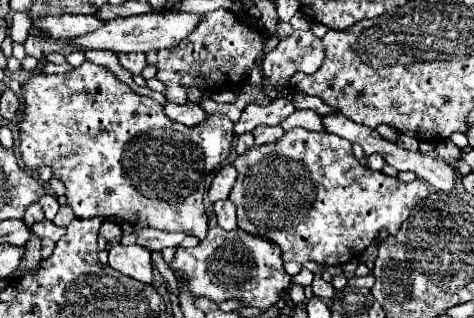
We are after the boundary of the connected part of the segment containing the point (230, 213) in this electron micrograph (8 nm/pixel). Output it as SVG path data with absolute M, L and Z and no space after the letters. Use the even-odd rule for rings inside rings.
M218 200L214 204L214 214L218 220L218 226L224 230L234 230L236 226L236 208L230 200Z

